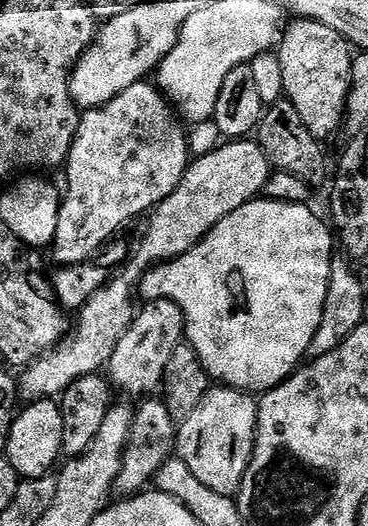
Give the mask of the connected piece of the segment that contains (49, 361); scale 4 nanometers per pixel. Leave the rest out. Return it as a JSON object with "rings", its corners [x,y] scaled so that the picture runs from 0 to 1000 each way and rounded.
{"rings":[[[666,260],[603,270],[579,287],[533,297],[503,325],[497,344],[486,344],[476,367],[416,395],[402,411],[408,416],[394,432],[394,449],[340,506],[220,586],[193,633],[168,644],[158,660],[109,675],[54,707],[54,757],[82,768],[106,759],[163,755],[193,724],[266,711],[288,700],[318,652],[361,612],[361,561],[367,568],[386,527],[432,500],[500,489],[576,432],[606,420],[606,413],[701,376],[717,365],[734,331],[736,312],[709,274]]]}

